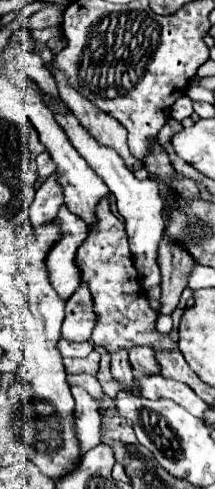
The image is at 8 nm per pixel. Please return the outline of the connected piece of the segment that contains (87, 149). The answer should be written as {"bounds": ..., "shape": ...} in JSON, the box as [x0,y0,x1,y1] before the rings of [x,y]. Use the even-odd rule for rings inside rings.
{"bounds":[53,107,165,289],"shape":[[[53,107],[53,115],[57,117],[57,123],[65,129],[65,133],[69,133],[69,141],[73,141],[73,147],[81,153],[81,157],[85,157],[85,161],[93,167],[93,171],[103,179],[103,183],[109,187],[109,191],[115,195],[117,199],[117,209],[127,225],[127,235],[129,235],[129,243],[131,243],[131,253],[133,253],[133,261],[137,265],[137,271],[141,273],[141,283],[145,289],[157,285],[161,281],[161,273],[157,267],[157,247],[161,241],[161,235],[165,231],[165,223],[161,221],[161,201],[159,201],[159,193],[157,193],[157,185],[153,185],[153,181],[145,179],[139,181],[123,163],[123,159],[109,147],[97,145],[97,141],[93,141],[79,125],[79,121],[73,117],[73,113],[67,107],[55,109]]]}

